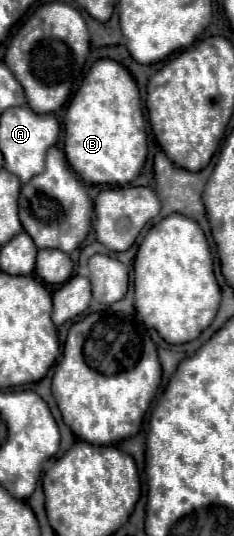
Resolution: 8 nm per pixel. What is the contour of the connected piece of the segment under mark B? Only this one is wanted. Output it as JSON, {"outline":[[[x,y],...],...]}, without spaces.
{"outline":[[[113,59],[93,63],[73,95],[65,119],[65,155],[85,183],[131,183],[147,159],[145,117],[139,87],[131,73]]]}

